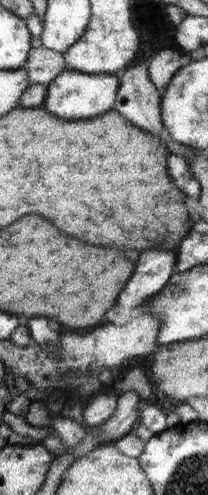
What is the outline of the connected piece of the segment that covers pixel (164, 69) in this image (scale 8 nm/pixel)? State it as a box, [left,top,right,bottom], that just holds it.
[147,50,191,92]

